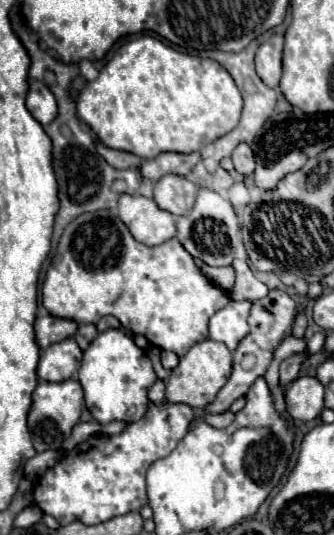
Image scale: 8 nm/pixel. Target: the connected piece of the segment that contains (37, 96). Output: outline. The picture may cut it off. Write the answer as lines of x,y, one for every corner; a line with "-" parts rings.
30,81
26,107
34,115
36,121
44,123
44,127
48,123
52,123
52,119
56,119
56,115
58,115
58,105
56,105
56,99
54,99
52,91
40,81
34,81
34,83

